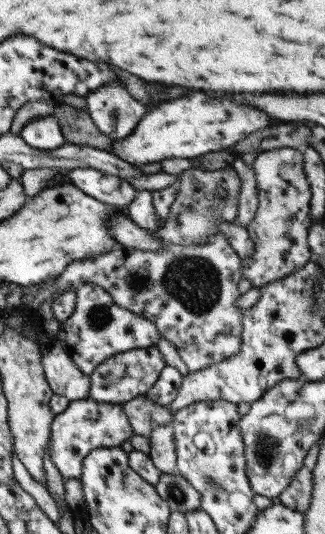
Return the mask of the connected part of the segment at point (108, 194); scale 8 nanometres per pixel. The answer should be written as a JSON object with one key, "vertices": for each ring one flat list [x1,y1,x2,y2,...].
{"vertices":[[77,167,66,170,66,181,81,190,88,197,100,203,113,205,115,209,127,213,128,205,137,196,138,191,128,185,128,181,89,167]]}

